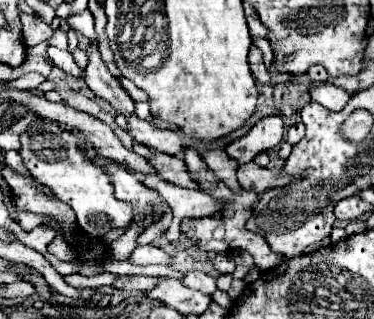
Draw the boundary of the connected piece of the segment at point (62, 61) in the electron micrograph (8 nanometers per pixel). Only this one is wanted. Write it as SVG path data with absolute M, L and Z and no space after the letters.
M50 46L48 48L48 56L52 60L52 64L60 70L64 70L66 74L72 74L72 76L82 76L82 70L76 66L76 62L72 60L72 54L68 50L60 50L56 46Z

